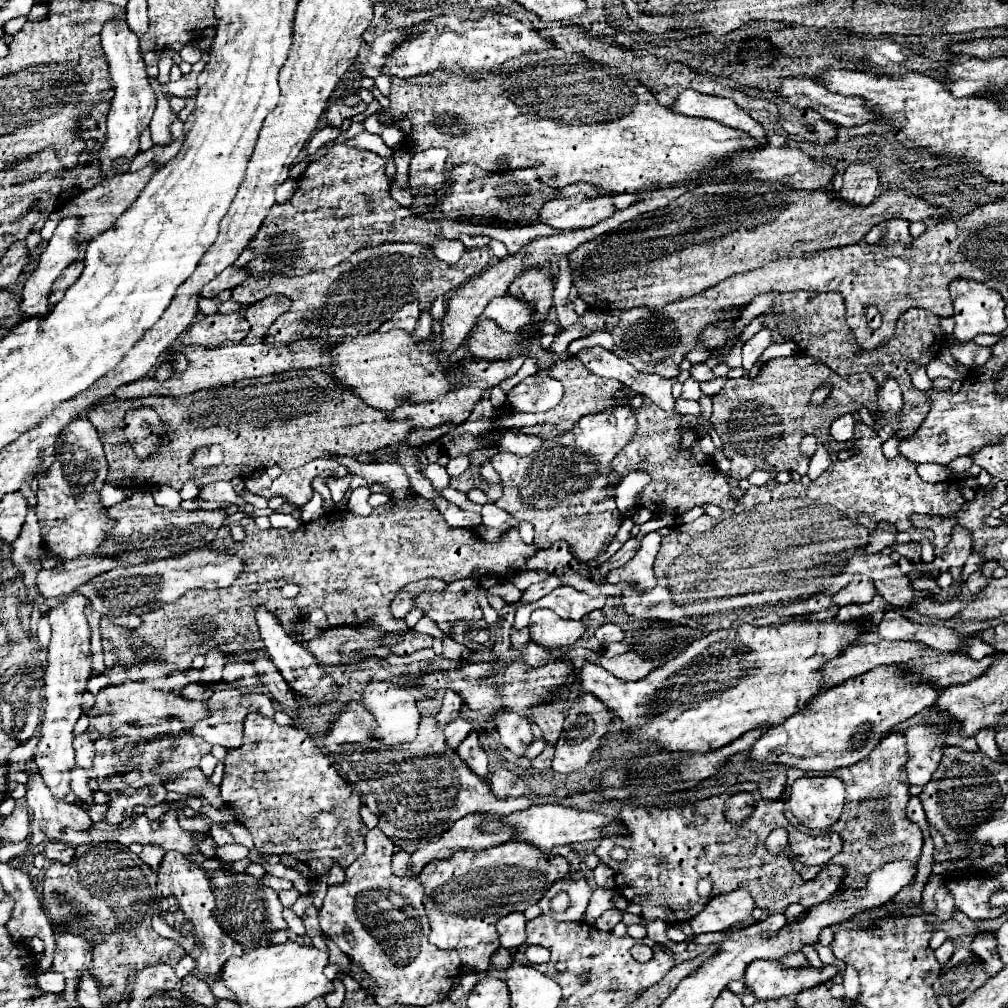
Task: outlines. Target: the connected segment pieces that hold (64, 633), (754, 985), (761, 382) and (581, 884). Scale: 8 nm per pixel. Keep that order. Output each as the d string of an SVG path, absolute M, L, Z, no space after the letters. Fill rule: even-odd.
M68 594L66 602L58 608L52 608L48 614L52 626L52 640L48 646L48 668L44 678L43 697L46 701L46 712L42 722L42 738L36 746L34 762L38 766L44 784L52 790L54 798L66 800L70 794L70 776L68 772L76 766L74 760L74 726L82 714L81 701L90 674L90 628L86 622L86 604L88 598L82 594Z
M756 960L746 968L744 980L748 990L758 1000L776 1000L782 996L794 998L798 992L824 984L832 980L836 974L836 966L790 968L784 966L780 960Z
M774 358L768 360L758 374L756 382L748 378L728 380L724 388L712 396L714 412L712 426L722 440L722 448L726 458L732 462L730 476L734 480L748 478L754 470L764 472L797 472L801 476L807 474L810 458L800 452L800 442L806 434L818 438L822 446L828 448L830 424L844 414L854 414L860 406L866 406L873 417L878 413L876 402L878 385L874 378L864 372L842 378L834 374L824 364L814 364L810 368L800 368L796 358ZM822 382L832 382L830 398L822 406L812 406L810 396ZM868 400L868 402L866 402ZM875 408L875 413L874 410ZM800 458L800 460L798 460Z
M560 846L560 848L554 848L552 854L564 854L568 860L570 860L570 866L572 866L572 872L568 878L556 882L544 896L542 900L538 902L538 906L542 908L544 914L548 916L554 916L552 908L550 908L550 900L554 898L554 894L558 892L566 892L568 898L570 898L570 904L568 904L568 910L564 912L564 920L580 920L582 914L586 912L586 906L590 902L590 896L592 896L592 890L588 886L588 882L580 876L578 868L580 868L580 856L576 852L572 852L568 846Z

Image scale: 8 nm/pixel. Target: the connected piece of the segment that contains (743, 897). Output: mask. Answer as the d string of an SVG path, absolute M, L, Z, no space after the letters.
M738 888L708 900L704 910L690 920L694 934L702 932L722 932L732 924L750 918L754 910L754 900L746 888Z

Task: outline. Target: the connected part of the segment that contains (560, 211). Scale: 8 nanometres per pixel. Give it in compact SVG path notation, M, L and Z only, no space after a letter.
M612 194L598 196L598 198L584 198L582 202L578 196L572 198L558 198L550 200L540 208L538 220L558 230L576 230L576 228L590 228L616 212L612 206Z

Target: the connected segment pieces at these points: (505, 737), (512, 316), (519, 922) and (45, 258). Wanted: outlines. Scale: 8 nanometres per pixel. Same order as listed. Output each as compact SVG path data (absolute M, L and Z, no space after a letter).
M502 712L494 716L502 744L518 758L526 756L526 746L534 742L530 720L522 712Z
M508 294L502 298L494 298L486 306L484 316L494 320L496 326L500 326L504 332L518 332L532 320L532 310L522 300Z
M510 912L502 916L496 924L500 934L500 944L510 950L522 945L526 940L526 924L527 920L522 912Z
M74 216L64 218L64 220L56 226L52 240L48 242L48 246L46 246L44 252L40 254L40 260L38 260L36 270L32 272L32 276L30 276L30 278L26 280L26 284L24 284L22 302L20 302L20 316L22 316L22 318L38 318L38 316L48 314L48 310L50 310L50 306L48 306L48 294L50 294L50 288L52 288L54 280L62 274L62 270L64 270L66 266L70 266L70 264L78 258L78 244L72 240L76 228L78 228L78 218L74 218Z

